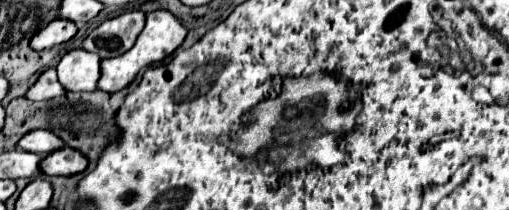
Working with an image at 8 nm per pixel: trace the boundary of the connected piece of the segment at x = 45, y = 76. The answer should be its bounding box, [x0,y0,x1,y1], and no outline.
[27,68,65,100]

